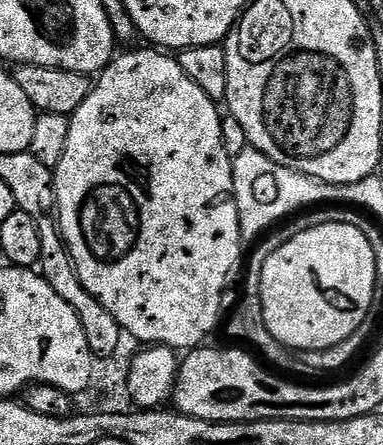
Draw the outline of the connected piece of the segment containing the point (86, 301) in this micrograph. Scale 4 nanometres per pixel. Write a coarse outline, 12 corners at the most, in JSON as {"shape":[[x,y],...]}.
{"shape":[[35,215],[41,275],[77,311],[91,353],[123,336],[89,295],[52,216]]}

